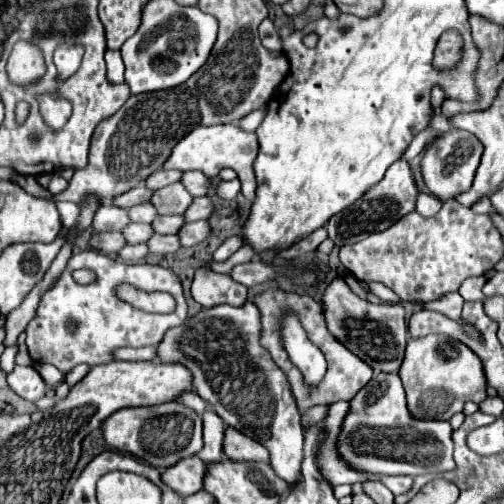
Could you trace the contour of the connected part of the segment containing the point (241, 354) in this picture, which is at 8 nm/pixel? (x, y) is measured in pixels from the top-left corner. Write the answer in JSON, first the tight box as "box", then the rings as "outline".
{"box":[157,302,301,488],"outline":[[[245,302],[239,308],[219,304],[199,310],[181,326],[165,332],[163,340],[157,344],[157,358],[165,364],[183,364],[193,374],[197,394],[223,418],[223,422],[235,426],[269,450],[271,468],[289,488],[301,480],[301,414],[285,374],[259,344],[259,310],[253,302]]]}

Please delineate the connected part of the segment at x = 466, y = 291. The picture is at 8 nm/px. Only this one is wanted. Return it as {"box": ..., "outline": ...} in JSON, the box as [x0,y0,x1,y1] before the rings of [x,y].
{"box":[458,276,485,301],"outline":[[[481,276],[481,278],[467,278],[461,284],[458,292],[464,298],[465,301],[477,301],[483,298],[483,292],[481,292],[481,288],[483,288],[483,284],[485,284],[485,276]]]}

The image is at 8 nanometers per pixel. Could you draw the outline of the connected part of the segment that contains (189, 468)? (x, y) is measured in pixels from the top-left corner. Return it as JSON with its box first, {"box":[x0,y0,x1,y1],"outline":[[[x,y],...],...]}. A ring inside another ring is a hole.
{"box":[161,458,205,498],"outline":[[[185,458],[181,462],[177,462],[175,466],[169,466],[161,472],[161,480],[165,482],[165,486],[169,486],[175,494],[187,498],[195,492],[199,492],[201,486],[201,478],[205,476],[205,464],[197,458]]]}

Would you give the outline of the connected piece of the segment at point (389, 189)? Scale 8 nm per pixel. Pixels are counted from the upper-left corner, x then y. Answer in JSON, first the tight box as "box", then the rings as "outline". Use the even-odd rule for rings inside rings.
{"box":[327,160,419,246],"outline":[[[397,160],[397,162],[393,162],[393,166],[389,166],[389,170],[385,172],[385,176],[379,184],[369,188],[357,202],[353,202],[353,206],[349,206],[349,208],[341,210],[341,214],[335,214],[329,218],[329,222],[327,222],[329,238],[337,246],[343,246],[343,244],[355,244],[373,232],[381,232],[381,230],[389,228],[393,222],[397,222],[397,218],[415,210],[417,194],[419,192],[411,178],[409,164],[403,160]]]}

